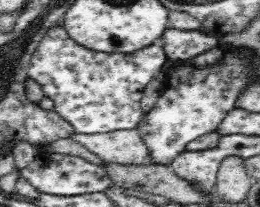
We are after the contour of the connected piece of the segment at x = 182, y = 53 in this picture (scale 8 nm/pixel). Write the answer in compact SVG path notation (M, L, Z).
M169 27L160 36L158 43L164 48L166 57L172 61L189 60L219 46L219 38L204 34L201 30Z

